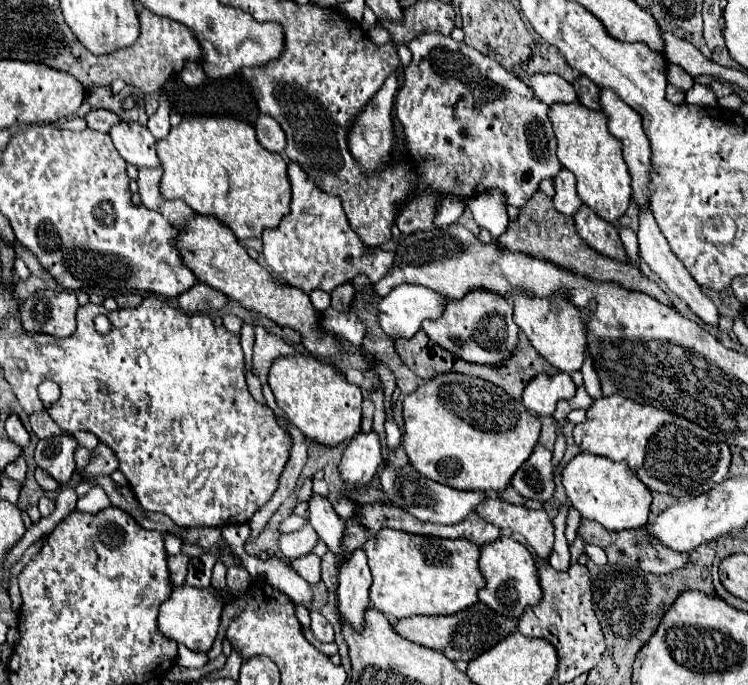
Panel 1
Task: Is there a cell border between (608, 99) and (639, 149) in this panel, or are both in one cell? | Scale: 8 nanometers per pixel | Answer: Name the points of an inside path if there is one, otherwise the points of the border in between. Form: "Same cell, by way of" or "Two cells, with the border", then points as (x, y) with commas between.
Same cell, by way of (630, 121)

